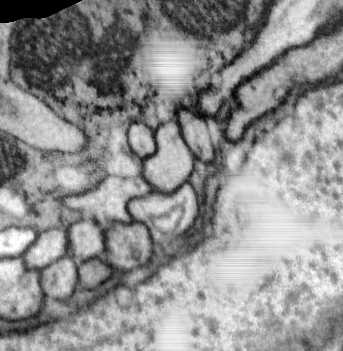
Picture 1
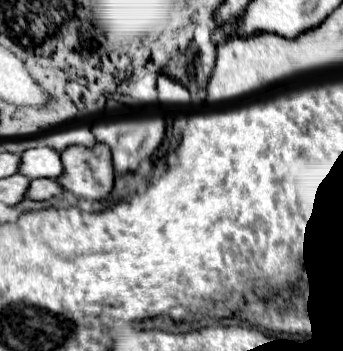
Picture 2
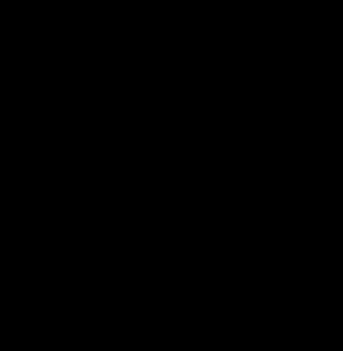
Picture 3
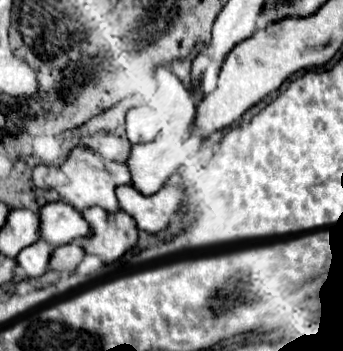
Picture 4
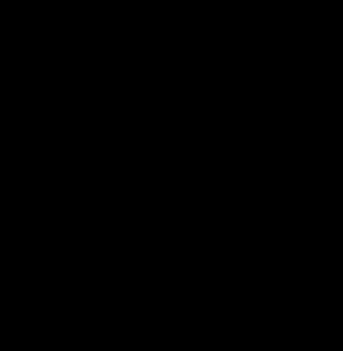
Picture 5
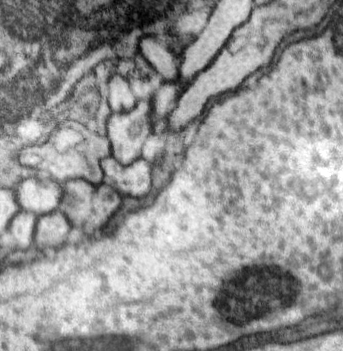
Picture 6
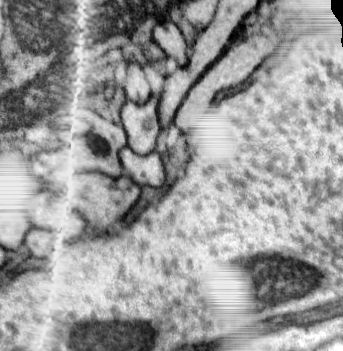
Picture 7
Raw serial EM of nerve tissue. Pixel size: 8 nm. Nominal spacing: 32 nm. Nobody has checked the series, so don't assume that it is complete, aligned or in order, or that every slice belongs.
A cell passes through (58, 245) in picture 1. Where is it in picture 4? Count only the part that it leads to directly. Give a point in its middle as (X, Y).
(21, 232)

